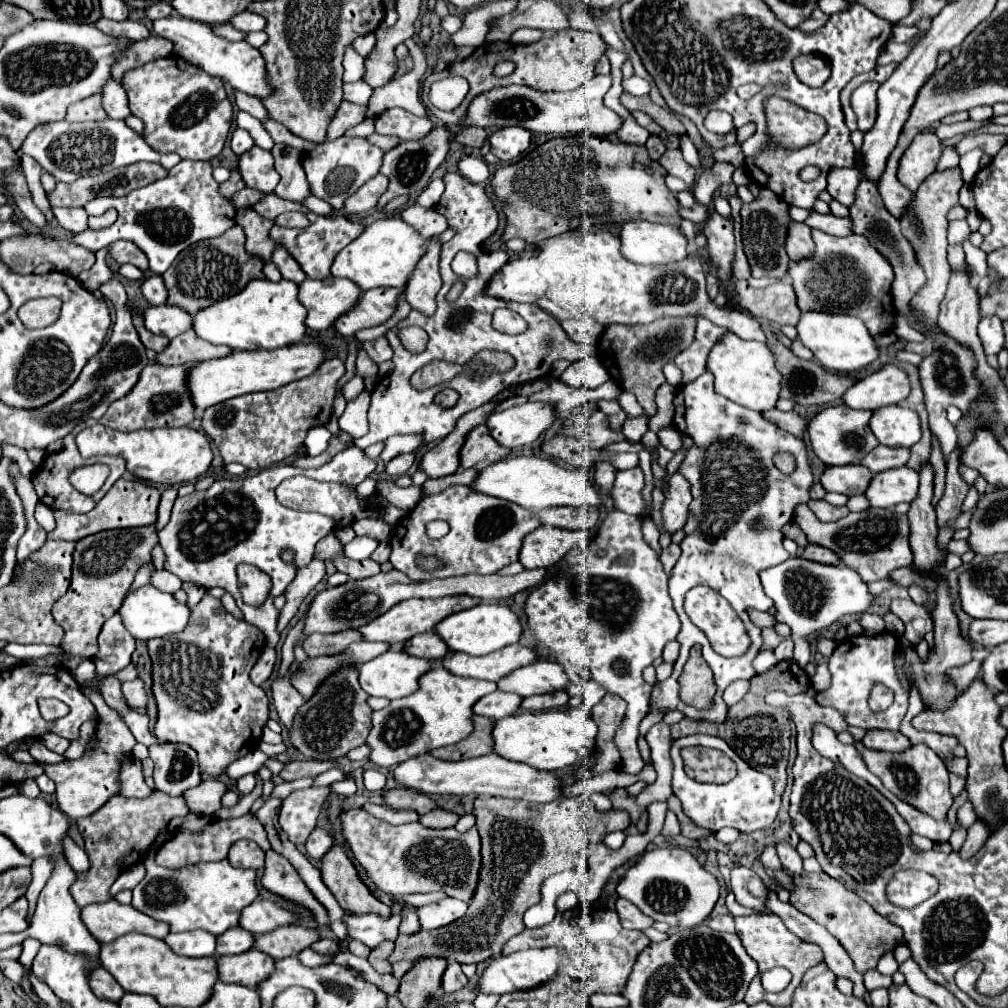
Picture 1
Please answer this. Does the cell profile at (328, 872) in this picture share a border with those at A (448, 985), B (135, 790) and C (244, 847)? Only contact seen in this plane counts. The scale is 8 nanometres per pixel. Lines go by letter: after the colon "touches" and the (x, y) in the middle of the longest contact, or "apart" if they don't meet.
A: apart
B: apart
C: apart

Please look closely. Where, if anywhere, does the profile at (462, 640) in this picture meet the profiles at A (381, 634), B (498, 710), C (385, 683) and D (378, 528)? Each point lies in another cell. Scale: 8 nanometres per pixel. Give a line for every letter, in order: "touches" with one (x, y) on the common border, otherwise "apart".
A: touches (456, 612)
B: apart
C: apart
D: apart

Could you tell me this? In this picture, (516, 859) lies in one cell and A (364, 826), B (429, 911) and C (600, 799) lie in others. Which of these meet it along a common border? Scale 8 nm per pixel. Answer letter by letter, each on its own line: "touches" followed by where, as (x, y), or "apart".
A: touches (480, 863)
B: touches (449, 923)
C: touches (595, 805)

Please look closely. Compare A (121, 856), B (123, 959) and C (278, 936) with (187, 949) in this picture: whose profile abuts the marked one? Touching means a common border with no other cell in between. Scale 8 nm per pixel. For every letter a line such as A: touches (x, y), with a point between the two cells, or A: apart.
A: apart
B: touches (185, 955)
C: apart

